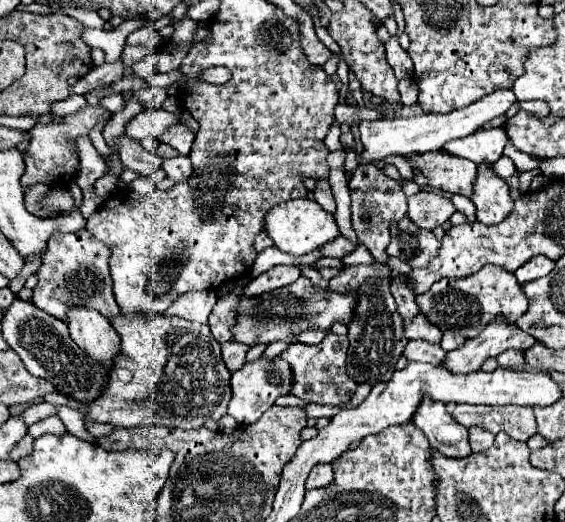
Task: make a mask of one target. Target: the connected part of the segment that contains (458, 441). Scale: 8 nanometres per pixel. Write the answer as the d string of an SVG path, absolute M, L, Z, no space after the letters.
M421 401L421 409L413 415L413 423L425 431L427 439L431 439L431 447L441 455L463 459L471 453L467 429L453 421L453 417L445 411L445 403Z

